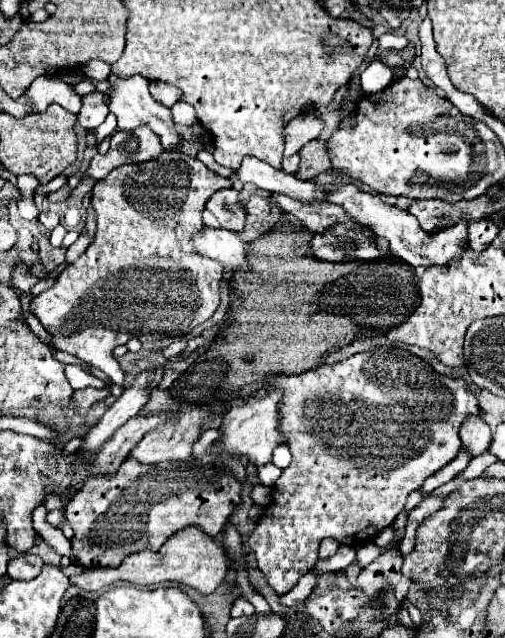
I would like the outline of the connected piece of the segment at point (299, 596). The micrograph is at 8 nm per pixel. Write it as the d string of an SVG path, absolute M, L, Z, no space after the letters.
M306 574L290 592L286 592L284 596L280 596L280 602L288 608L294 608L294 602L302 602L306 600L306 596L310 594L310 590L316 586L316 574Z

